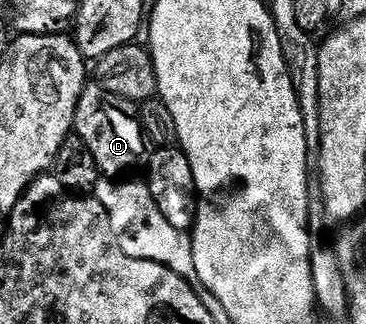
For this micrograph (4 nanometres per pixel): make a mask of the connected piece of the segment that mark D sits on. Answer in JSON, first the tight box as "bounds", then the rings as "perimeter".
{"bounds":[77,84,151,178],"perimeter":[[[87,84],[78,104],[77,122],[86,121],[84,140],[90,153],[96,159],[99,170],[111,178],[134,175],[137,169],[145,170],[151,156],[151,146],[146,146],[146,133],[137,121],[139,106],[133,101],[125,101],[112,95],[101,84]]]}

